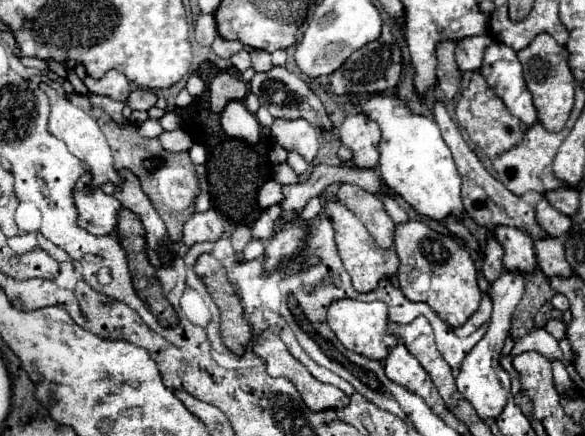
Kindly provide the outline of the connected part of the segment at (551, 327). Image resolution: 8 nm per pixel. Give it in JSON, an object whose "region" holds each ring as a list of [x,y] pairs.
{"region":[[[549,320],[545,324],[545,330],[555,338],[555,340],[561,340],[565,336],[565,324],[561,320]]]}

